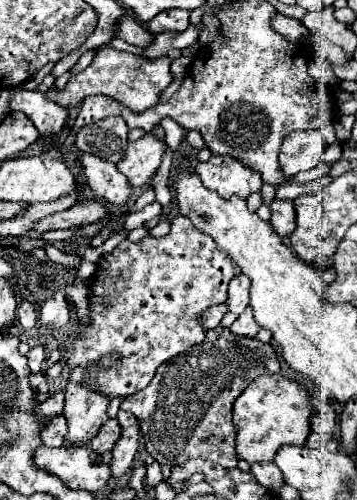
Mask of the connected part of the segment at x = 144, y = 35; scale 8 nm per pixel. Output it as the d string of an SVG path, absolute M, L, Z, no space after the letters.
M125 16L119 22L119 26L115 28L115 36L129 44L141 46L141 48L147 48L153 44L153 34L149 30L145 30L139 22L135 22L135 18L131 18L131 16Z

